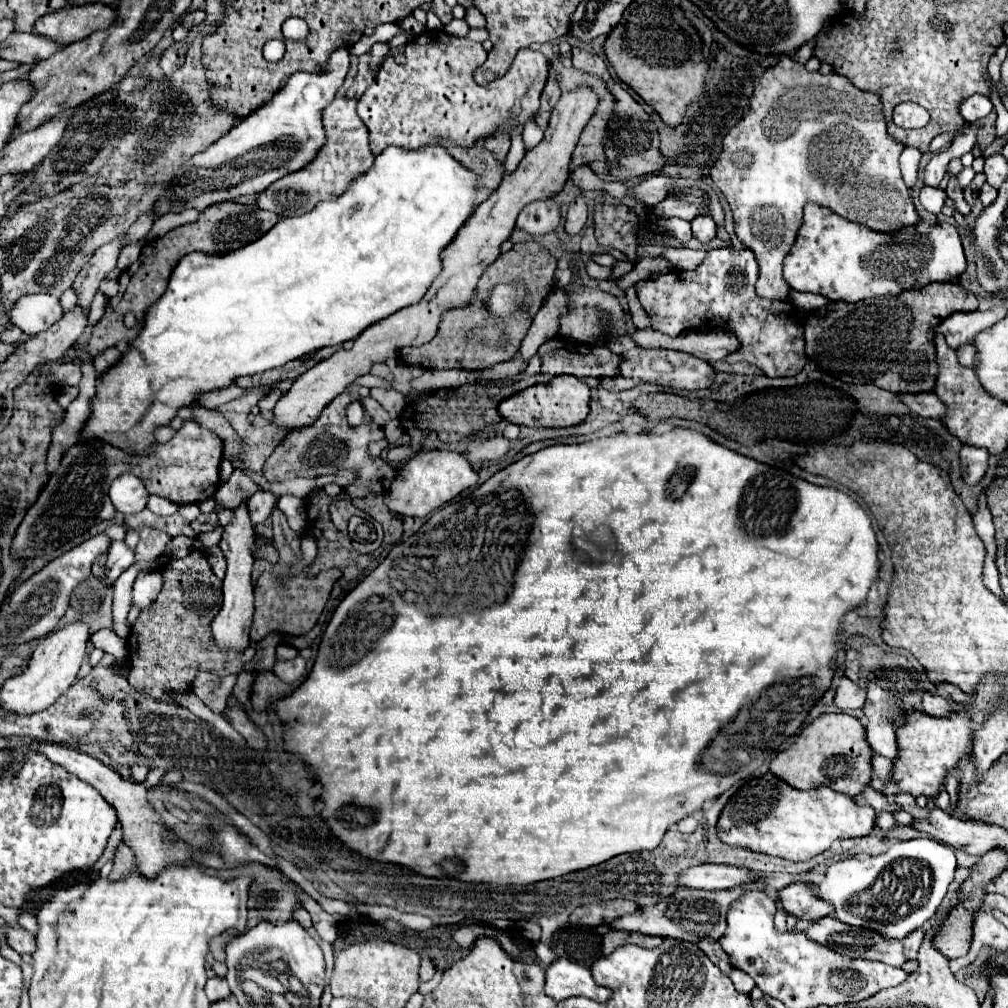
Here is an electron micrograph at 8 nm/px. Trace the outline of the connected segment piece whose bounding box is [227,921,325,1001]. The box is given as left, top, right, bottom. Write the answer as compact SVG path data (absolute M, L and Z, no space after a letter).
M289 921L283 925L271 925L271 923L261 923L257 927L253 927L247 933L237 935L229 945L227 945L227 957L245 957L247 953L263 953L269 949L279 949L281 951L281 959L287 963L287 967L291 969L291 975L295 975L303 987L311 993L313 1001L321 999L323 987L325 987L325 961L323 961L323 951L317 945L317 941L297 923L297 921Z

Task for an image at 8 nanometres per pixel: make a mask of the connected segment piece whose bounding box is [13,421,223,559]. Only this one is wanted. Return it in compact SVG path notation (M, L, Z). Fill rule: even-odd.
M183 421L181 429L167 443L153 443L147 455L127 453L101 439L79 441L63 455L59 469L51 475L35 505L27 511L13 541L13 553L23 559L41 557L67 541L83 535L103 519L111 519L109 485L121 473L137 475L149 493L159 495L175 505L201 503L215 495L219 487L219 463L223 459L223 441L197 425Z

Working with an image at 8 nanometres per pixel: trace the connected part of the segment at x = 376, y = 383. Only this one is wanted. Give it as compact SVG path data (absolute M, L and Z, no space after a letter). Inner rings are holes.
M363 375L363 377L359 377L359 379L355 381L355 385L365 385L365 387L387 387L387 385L391 385L391 383L387 383L387 381L381 379L381 377L375 377L375 375Z

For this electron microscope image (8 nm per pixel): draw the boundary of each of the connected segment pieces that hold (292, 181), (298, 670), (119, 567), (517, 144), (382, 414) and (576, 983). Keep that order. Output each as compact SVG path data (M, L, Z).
M353 97L333 99L333 103L323 111L323 125L327 133L327 145L319 151L319 155L301 171L291 173L279 181L275 181L269 189L259 193L257 207L277 213L279 217L297 217L311 211L319 201L329 201L339 197L349 181L361 173L365 173L373 165L373 151L369 149L369 133L365 123L355 111L357 101Z
M297 655L295 659L291 659L291 661L277 661L275 663L275 667L273 667L273 673L281 679L281 681L285 681L285 683L295 683L295 681L299 681L303 675L305 675L305 659L301 657L301 655Z
M113 541L107 553L107 579L109 583L115 583L115 579L131 567L135 561L135 549L131 549L125 541Z
M515 125L513 131L511 131L511 149L509 149L507 161L505 161L507 173L511 173L519 165L523 155L525 155L525 143L523 143L523 137L521 137L521 125Z
M363 397L363 399L359 399L361 401L361 405L363 405L363 409L373 417L373 421L379 425L379 427L383 427L391 417L387 415L387 411L375 401L375 399L371 399L371 397Z
M557 959L551 967L547 967L545 993L549 997L553 997L555 1001L583 995L583 997L595 999L599 1003L605 1003L607 999L611 999L613 991L597 985L587 967L573 963L569 959Z

